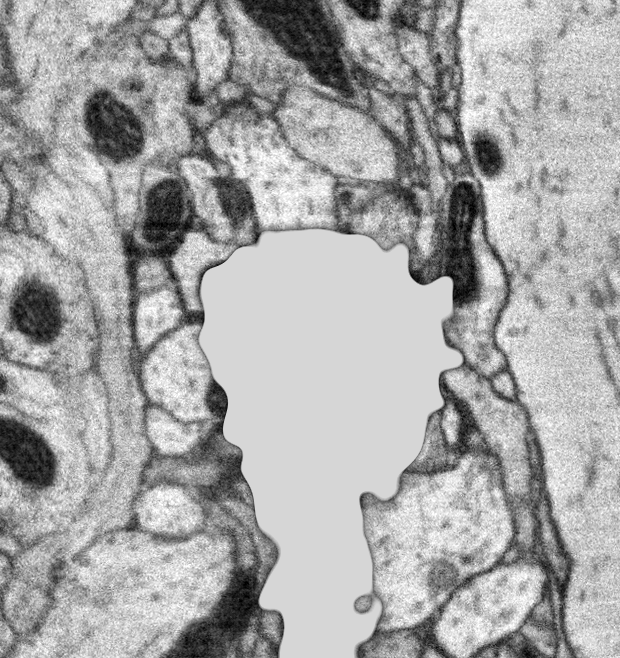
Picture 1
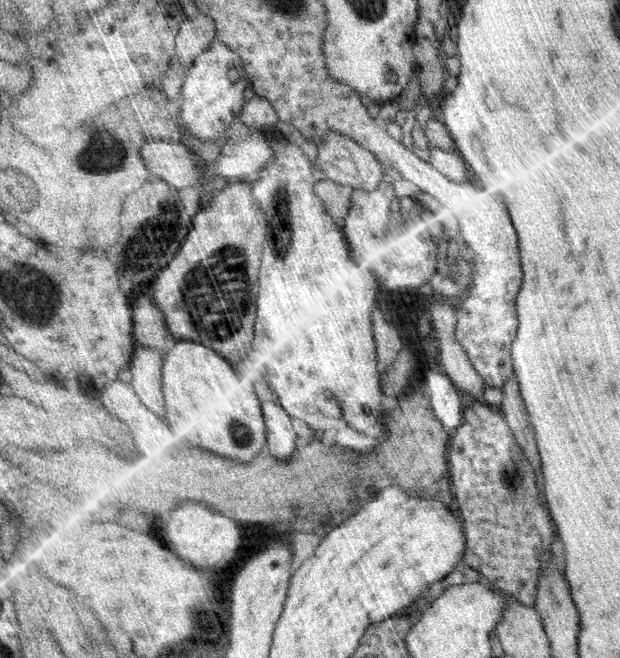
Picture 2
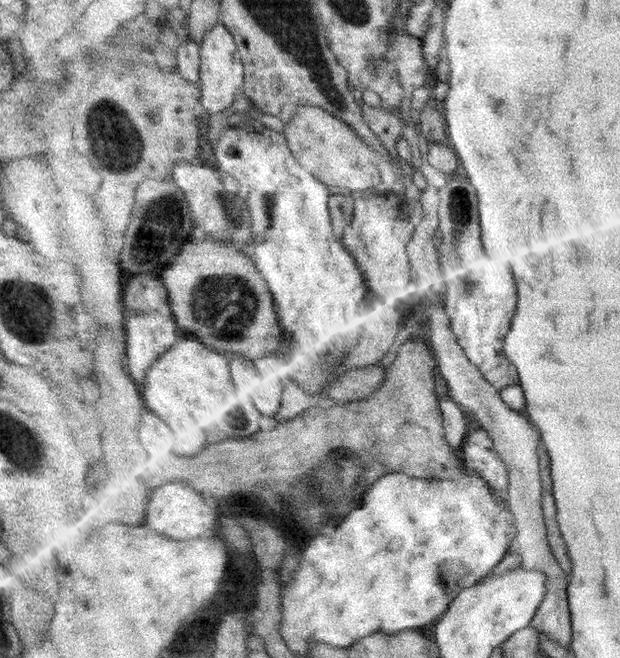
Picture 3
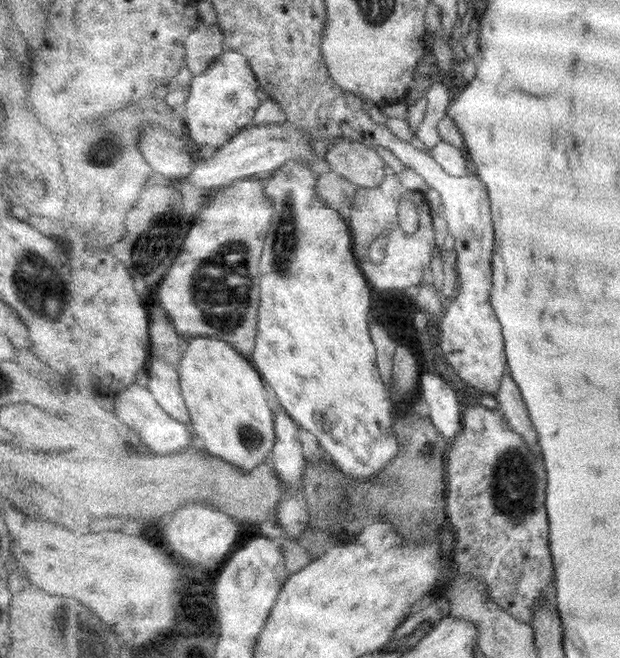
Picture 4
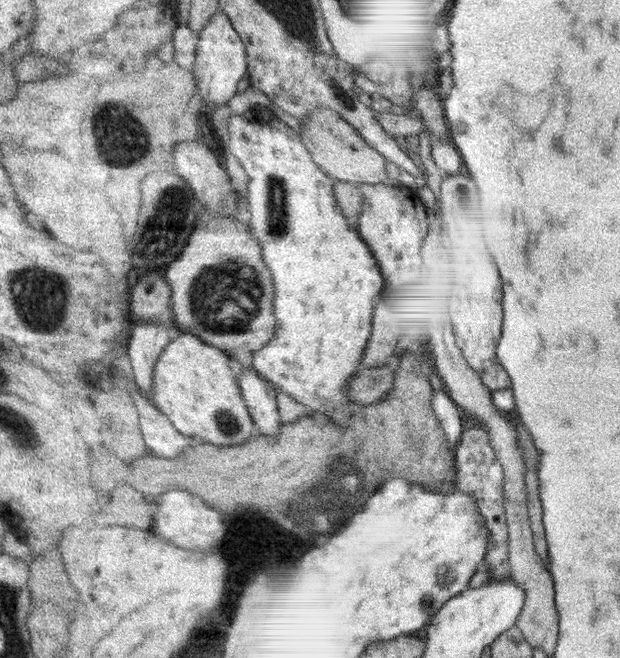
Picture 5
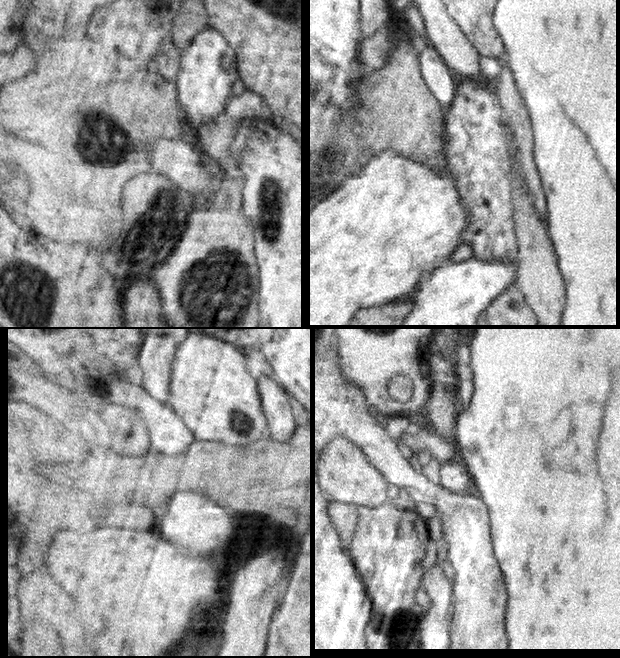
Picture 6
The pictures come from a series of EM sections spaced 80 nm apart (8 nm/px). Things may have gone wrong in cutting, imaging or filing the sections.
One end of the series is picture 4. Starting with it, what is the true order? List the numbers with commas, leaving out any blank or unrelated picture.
4, 2, 6, 5, 3, 1

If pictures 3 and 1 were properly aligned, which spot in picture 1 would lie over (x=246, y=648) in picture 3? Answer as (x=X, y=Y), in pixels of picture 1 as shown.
(x=251, y=650)

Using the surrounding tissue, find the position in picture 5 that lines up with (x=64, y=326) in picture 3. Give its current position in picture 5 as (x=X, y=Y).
(x=75, y=318)

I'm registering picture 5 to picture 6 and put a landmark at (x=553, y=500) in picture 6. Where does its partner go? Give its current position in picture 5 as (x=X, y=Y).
(x=537, y=182)

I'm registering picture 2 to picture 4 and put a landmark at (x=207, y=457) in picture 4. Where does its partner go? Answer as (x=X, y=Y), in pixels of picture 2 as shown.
(x=205, y=459)

